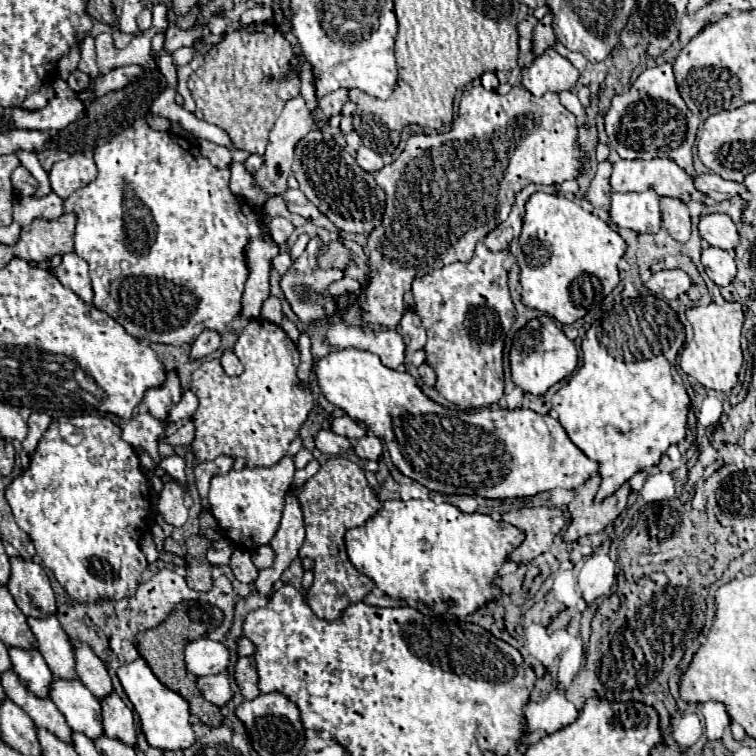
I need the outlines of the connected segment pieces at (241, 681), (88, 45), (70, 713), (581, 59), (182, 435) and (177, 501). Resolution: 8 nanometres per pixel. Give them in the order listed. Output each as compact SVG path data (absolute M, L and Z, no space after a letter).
M240 657L234 677L236 677L236 683L238 683L238 687L240 687L240 691L246 699L252 699L252 697L260 695L254 657Z
M86 37L84 43L82 43L82 47L80 47L80 51L82 51L82 59L80 59L80 63L78 63L78 69L84 71L84 73L88 73L90 79L98 79L100 73L98 73L98 67L96 67L94 37Z
M54 681L50 699L64 715L68 727L76 733L84 733L88 739L98 739L104 733L100 701L78 681Z
M556 41L554 48L560 55L566 57L574 66L576 66L580 74L584 71L588 61L581 53L566 49L559 41Z
M188 420L176 433L172 436L166 437L161 441L171 446L187 445L194 440L195 429L191 420Z
M168 481L158 497L158 505L156 505L158 513L162 515L162 519L174 527L182 527L188 519L188 509L184 505L184 497L182 497L182 489L176 481Z

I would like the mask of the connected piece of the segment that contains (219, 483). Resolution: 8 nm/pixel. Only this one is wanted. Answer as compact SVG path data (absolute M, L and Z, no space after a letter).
M284 455L272 467L256 467L242 471L230 471L228 475L216 475L210 483L210 511L218 521L222 533L238 547L253 551L262 545L268 545L276 535L284 509L284 495L288 493L294 479L294 457Z

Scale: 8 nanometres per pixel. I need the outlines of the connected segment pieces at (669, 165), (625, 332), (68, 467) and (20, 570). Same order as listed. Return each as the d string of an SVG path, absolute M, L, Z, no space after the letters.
M660 157L650 159L650 161L644 161L644 159L630 159L630 161L628 159L618 159L618 161L614 161L614 171L612 171L610 183L612 183L612 191L640 191L640 189L654 187L656 193L666 195L666 197L676 197L684 203L690 203L690 201L706 203L708 201L708 195L700 193L694 187L694 179L684 169L680 169L672 159L660 159Z
M654 295L620 301L612 311L586 331L582 339L582 367L552 397L552 409L558 413L558 421L564 425L572 443L600 463L602 485L596 501L612 495L636 471L656 465L672 443L682 441L686 437L686 415L690 407L684 381L676 371L676 357L686 337L678 313Z
M83 414L54 418L30 459L28 471L6 489L6 501L18 527L30 535L42 563L78 603L132 597L148 565L140 551L140 539L148 531L150 489L134 447L120 435L120 427L108 417Z
M12 559L8 591L26 617L48 617L56 613L56 599L44 569L32 561Z

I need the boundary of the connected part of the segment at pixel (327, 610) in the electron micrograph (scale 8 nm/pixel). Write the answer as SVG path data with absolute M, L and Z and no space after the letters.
M330 457L312 479L302 487L290 489L290 493L296 495L300 503L306 527L306 537L298 557L314 559L314 603L308 605L320 619L336 621L348 605L362 601L376 587L370 577L356 571L348 561L344 533L352 527L364 525L364 521L380 509L380 501L370 489L364 471L344 457Z

